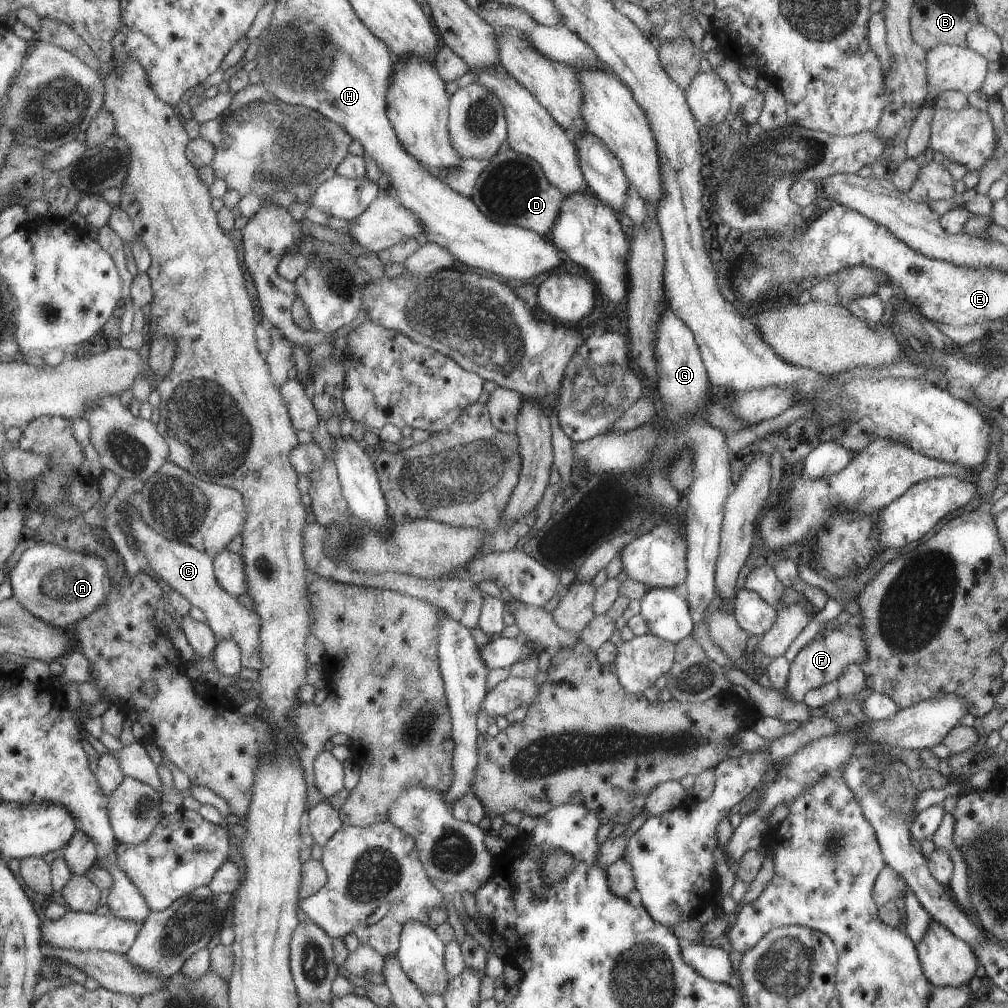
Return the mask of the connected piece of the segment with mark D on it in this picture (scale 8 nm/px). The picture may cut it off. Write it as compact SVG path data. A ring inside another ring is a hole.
M508 147L494 155L489 165L477 176L471 198L477 203L477 207L482 211L482 214L494 222L519 226L537 232L539 235L548 235L554 224L556 224L558 216L560 216L565 195L562 190L549 181L538 161Z

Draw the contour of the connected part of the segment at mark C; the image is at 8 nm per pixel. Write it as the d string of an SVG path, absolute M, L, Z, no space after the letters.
M131 496L128 502L119 506L119 510L125 513L126 523L130 526L130 531L136 540L135 546L141 551L149 566L161 582L174 588L191 603L191 606L197 606L204 612L207 618L206 624L214 631L216 638L233 638L238 643L241 650L242 667L260 671L263 667L262 654L259 649L262 618L256 611L242 606L238 601L238 596L231 595L218 582L210 554L198 550L195 546L184 543L182 540L177 540L177 538L166 538L142 520L140 510L138 510L137 496Z

